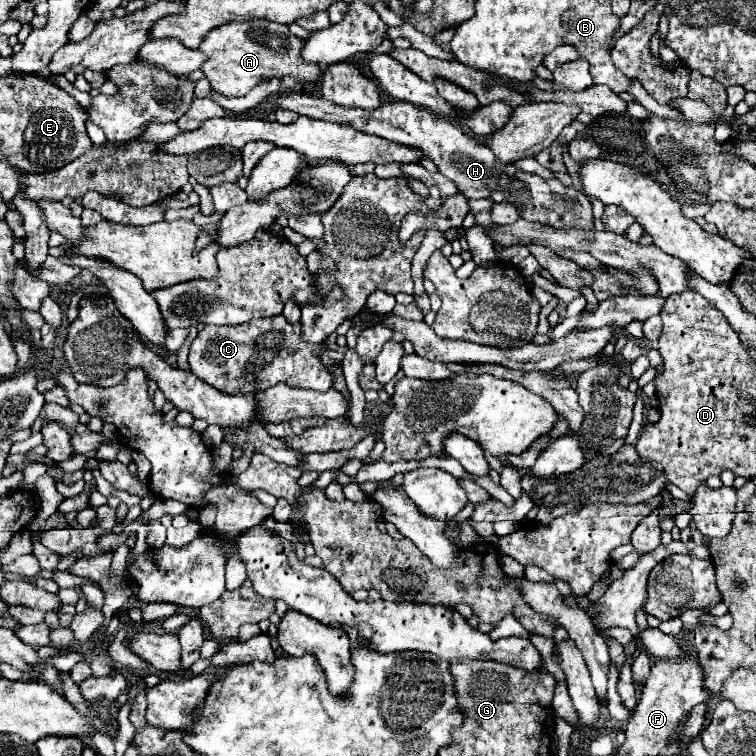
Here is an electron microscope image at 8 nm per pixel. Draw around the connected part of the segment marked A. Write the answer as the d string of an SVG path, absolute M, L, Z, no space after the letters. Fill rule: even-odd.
M248 20L248 22L230 22L216 32L208 34L208 40L200 44L200 50L208 56L208 60L202 64L202 70L206 78L210 80L210 86L224 94L224 96L246 96L256 84L262 80L292 76L298 82L312 82L316 84L320 80L320 66L306 62L300 56L302 50L300 38L290 34L288 26L270 22L270 20Z

